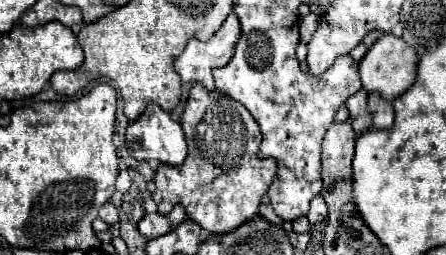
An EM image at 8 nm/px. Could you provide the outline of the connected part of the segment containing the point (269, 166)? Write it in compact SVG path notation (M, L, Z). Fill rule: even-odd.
M193 84L191 92L189 92L189 98L185 102L185 110L183 110L183 116L181 116L181 126L183 126L183 132L187 136L187 144L189 144L189 154L185 158L185 162L181 166L159 166L157 172L155 172L155 186L157 190L153 192L153 200L157 202L159 206L159 214L169 214L169 210L175 206L175 204L181 204L185 210L187 210L187 216L191 220L195 220L201 228L213 232L213 234L225 234L225 232L231 232L235 230L237 226L241 226L243 222L247 222L249 218L253 218L257 214L257 208L261 204L261 198L263 194L267 192L269 184L273 182L273 176L277 172L277 162L271 160L271 158L257 158L257 152L259 152L259 144L261 144L261 130L257 126L257 122L251 118L251 116L215 116L215 92L207 92L203 90L203 86L199 84Z

